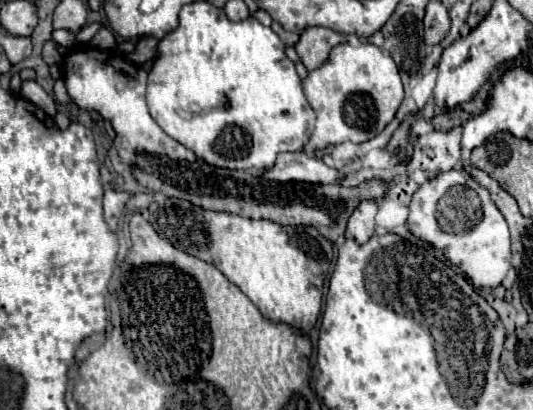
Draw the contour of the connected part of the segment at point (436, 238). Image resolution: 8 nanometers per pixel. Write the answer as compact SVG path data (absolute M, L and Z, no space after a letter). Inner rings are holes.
M448 170L448 172L440 172L436 178L424 182L412 196L410 202L410 214L408 214L408 228L410 232L432 244L434 248L442 250L444 256L454 262L462 272L468 274L468 278L472 280L472 285L476 288L496 288L506 272L510 270L510 232L508 232L508 224L504 220L504 216L500 214L500 210L496 208L496 204L492 202L490 194L486 188L482 188L478 182L474 182L472 178L466 178L460 170ZM472 194L478 194L480 198L480 208L482 208L482 216L480 220L472 226Z

